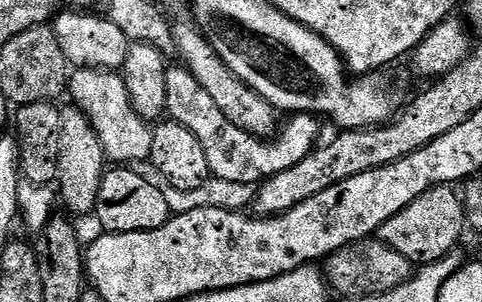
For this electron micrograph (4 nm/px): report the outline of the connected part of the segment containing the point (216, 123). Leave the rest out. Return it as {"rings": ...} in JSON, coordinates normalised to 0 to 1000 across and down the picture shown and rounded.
{"rings":[[[355,215],[346,228],[342,301],[346,344],[342,374],[359,401],[382,411],[390,437],[400,437],[407,464],[423,490],[423,517],[432,517],[432,556],[442,586],[456,596],[490,596],[490,609],[515,609],[533,619],[552,593],[573,583],[581,570],[598,570],[598,556],[614,556],[631,517],[639,517],[662,480],[660,404],[662,394],[647,377],[612,374],[602,407],[579,427],[566,464],[533,457],[529,444],[515,440],[506,424],[494,424],[456,371],[448,331],[415,291],[407,252],[388,232],[384,215]]]}

